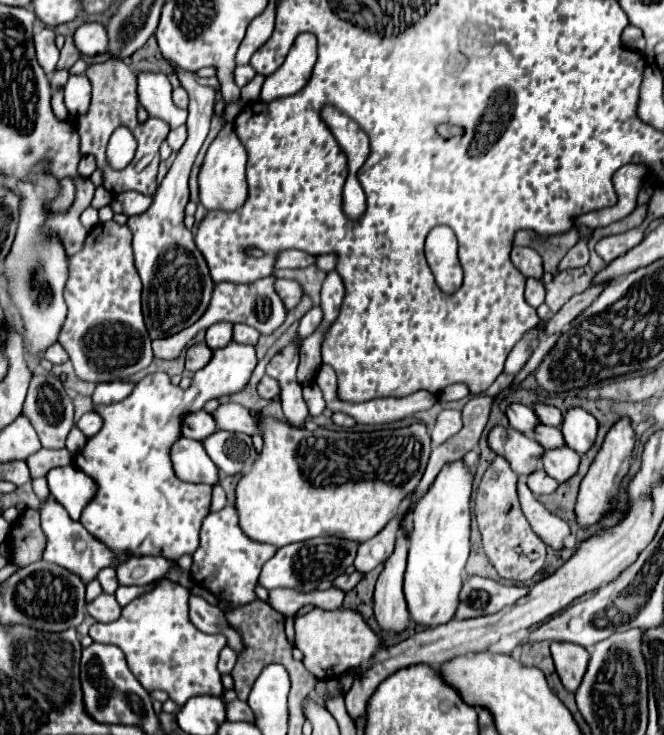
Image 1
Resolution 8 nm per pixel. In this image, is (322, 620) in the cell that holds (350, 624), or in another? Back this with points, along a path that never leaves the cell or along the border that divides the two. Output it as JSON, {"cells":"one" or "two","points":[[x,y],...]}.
{"cells":"one","points":[[336,626]]}

